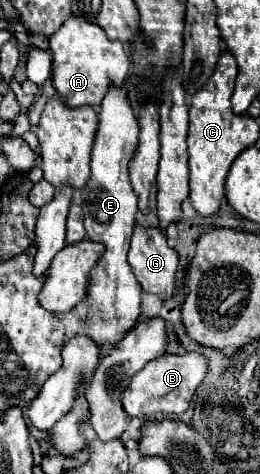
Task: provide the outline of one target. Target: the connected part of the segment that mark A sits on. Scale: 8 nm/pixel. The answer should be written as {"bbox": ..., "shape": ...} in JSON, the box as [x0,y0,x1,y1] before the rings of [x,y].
{"bbox":[50,16,130,108],"shape":[[[70,16],[50,36],[50,50],[54,56],[52,78],[54,78],[56,92],[62,96],[62,100],[70,108],[78,108],[84,104],[98,106],[102,102],[110,82],[122,84],[130,70],[130,56],[128,56],[124,44],[116,42],[116,40],[108,40],[104,30],[100,30],[100,26],[96,26],[84,18],[78,18],[78,16]]]}

